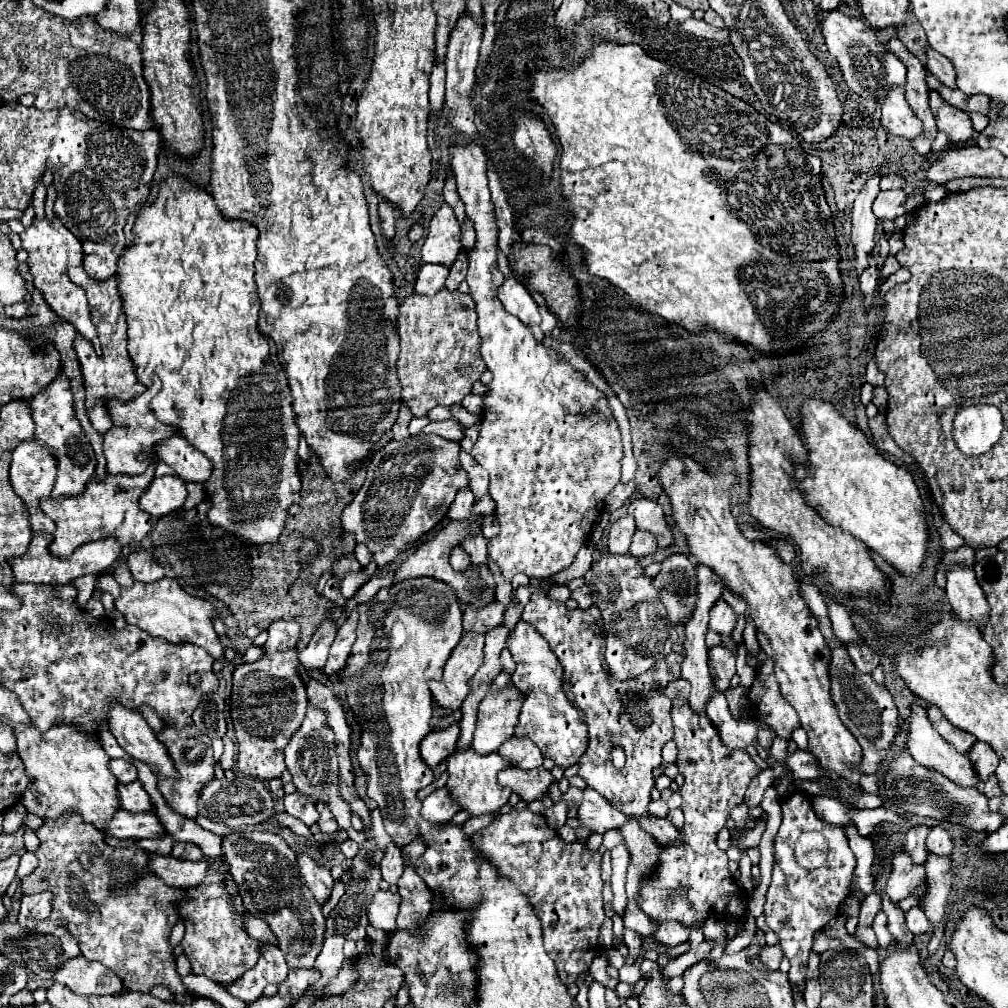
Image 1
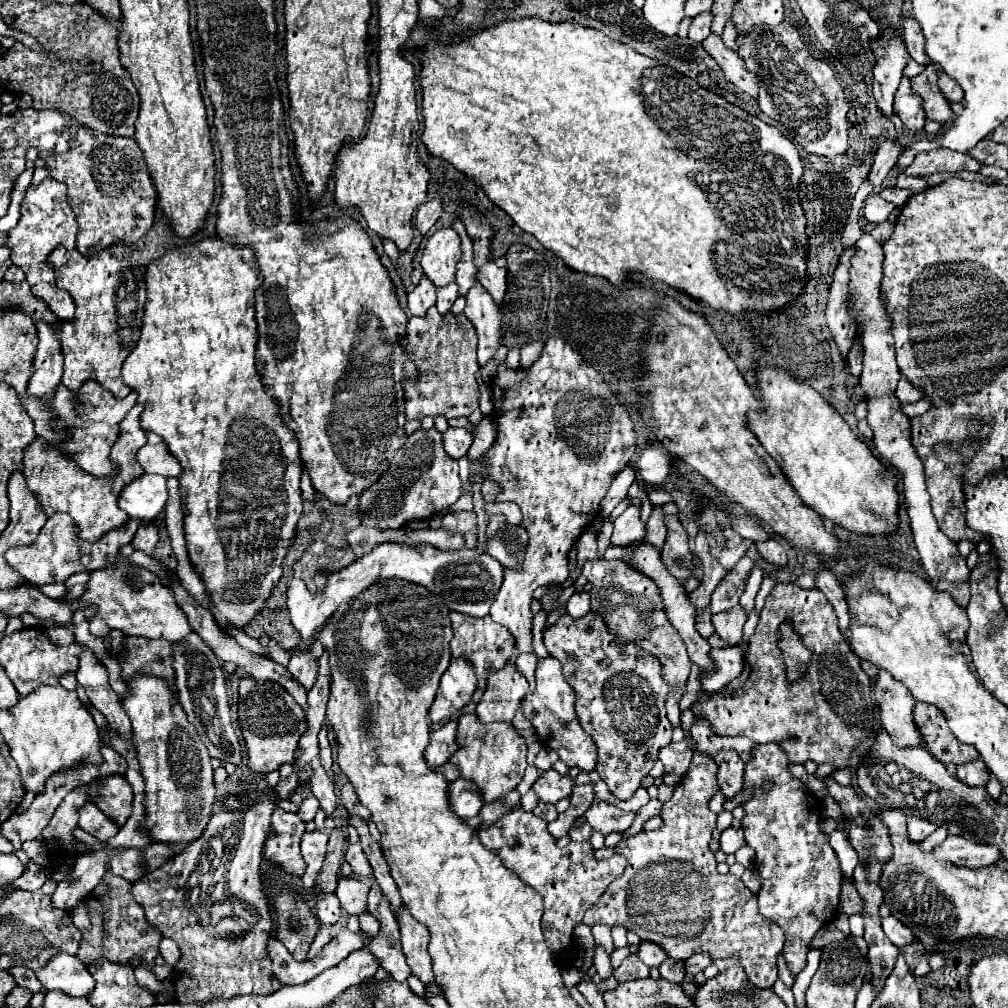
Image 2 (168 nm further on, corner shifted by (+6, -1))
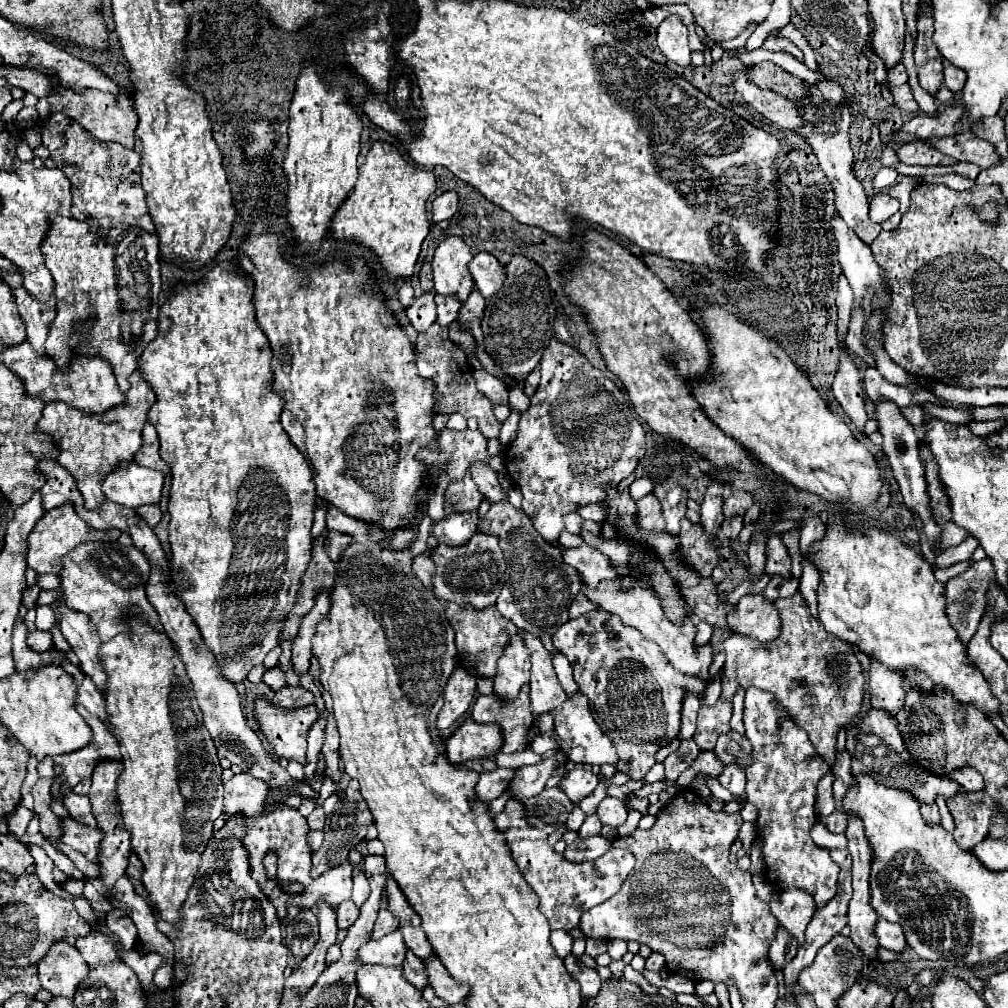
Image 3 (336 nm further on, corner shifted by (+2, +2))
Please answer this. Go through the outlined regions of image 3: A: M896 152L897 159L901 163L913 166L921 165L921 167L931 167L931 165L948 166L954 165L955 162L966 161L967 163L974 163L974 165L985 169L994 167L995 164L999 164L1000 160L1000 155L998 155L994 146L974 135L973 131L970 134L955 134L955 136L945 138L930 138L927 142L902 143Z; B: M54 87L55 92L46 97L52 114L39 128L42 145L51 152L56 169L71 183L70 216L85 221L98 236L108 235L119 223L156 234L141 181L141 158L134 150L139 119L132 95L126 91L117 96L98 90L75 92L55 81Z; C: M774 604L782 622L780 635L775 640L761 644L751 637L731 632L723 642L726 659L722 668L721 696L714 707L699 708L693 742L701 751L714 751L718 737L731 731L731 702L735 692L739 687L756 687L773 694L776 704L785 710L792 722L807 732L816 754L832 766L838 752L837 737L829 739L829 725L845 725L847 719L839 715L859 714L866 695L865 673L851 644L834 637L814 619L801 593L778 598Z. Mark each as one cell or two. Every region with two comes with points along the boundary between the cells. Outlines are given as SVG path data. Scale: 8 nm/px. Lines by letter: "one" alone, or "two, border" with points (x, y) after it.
A: two, border (927, 142), (930, 146), (956, 161)
B: two, border (52, 113), (67, 114), (94, 138), (104, 142), (118, 142), (133, 150)
C: one

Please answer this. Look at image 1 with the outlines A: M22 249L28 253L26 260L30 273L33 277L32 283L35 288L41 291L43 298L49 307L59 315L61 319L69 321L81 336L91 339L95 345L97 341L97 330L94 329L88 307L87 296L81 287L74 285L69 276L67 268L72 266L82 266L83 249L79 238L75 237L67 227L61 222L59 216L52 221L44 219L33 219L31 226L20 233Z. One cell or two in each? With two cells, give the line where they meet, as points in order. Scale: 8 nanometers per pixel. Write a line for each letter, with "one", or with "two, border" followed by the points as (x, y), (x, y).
A: one

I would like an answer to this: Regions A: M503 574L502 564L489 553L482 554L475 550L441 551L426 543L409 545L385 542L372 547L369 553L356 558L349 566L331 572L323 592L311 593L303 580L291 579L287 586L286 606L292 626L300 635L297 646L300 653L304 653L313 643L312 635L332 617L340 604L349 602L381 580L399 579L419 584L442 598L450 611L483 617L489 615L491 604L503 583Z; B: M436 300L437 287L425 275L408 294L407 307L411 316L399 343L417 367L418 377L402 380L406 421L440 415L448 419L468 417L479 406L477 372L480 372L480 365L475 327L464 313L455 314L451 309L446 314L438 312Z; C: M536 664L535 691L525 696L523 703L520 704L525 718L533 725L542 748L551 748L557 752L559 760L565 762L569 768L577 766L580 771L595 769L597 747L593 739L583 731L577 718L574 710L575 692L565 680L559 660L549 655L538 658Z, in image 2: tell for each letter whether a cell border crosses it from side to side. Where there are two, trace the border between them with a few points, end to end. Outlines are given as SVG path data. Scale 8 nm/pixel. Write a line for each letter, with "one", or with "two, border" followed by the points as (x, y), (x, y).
A: one
B: two, border (435, 305), (432, 305), (423, 316), (411, 315)
C: one

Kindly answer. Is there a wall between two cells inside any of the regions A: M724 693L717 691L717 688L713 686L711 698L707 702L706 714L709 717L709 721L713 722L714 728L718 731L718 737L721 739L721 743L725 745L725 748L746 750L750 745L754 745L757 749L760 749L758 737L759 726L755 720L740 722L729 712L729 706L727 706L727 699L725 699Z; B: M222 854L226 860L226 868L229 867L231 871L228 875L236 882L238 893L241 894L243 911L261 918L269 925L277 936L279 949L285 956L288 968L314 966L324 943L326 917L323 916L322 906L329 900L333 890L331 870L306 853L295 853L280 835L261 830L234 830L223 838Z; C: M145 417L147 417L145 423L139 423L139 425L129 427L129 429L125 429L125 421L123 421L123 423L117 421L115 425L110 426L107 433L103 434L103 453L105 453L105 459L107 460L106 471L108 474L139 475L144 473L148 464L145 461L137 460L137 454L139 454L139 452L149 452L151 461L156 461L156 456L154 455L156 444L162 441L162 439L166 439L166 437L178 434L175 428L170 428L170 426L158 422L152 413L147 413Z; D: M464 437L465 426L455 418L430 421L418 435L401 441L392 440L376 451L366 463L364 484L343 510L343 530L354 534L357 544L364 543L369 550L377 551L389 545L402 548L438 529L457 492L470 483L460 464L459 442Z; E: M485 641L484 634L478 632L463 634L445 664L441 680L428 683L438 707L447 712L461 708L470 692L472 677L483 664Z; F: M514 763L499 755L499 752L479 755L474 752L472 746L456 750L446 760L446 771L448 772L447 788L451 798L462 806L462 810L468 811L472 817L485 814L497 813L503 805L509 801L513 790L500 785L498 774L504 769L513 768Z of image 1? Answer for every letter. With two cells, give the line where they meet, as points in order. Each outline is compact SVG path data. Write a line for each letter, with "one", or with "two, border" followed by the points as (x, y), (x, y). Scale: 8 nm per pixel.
A: one
B: two, border (298, 855), (297, 866), (299, 876), (321, 906)
C: one
D: two, border (423, 431), (433, 432), (447, 440), (458, 442)
E: one
F: one

